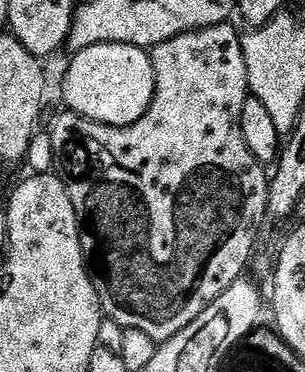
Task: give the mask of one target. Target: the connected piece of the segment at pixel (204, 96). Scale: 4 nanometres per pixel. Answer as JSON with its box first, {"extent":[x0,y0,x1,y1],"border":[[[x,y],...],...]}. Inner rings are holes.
{"extent":[49,22,269,341],"border":[[[234,22],[218,23],[212,27],[206,27],[200,31],[186,31],[185,34],[177,36],[170,44],[171,50],[171,68],[168,69],[167,75],[160,74],[157,79],[157,87],[159,92],[153,97],[151,108],[139,118],[136,123],[128,127],[107,127],[103,123],[95,123],[92,119],[86,119],[78,115],[76,111],[64,110],[63,115],[59,115],[55,119],[55,124],[49,127],[52,137],[53,153],[55,154],[54,168],[59,180],[65,185],[65,189],[69,193],[69,201],[73,201],[73,209],[79,218],[79,225],[82,231],[83,253],[87,261],[87,269],[91,272],[91,280],[95,286],[95,292],[99,295],[99,305],[104,316],[107,315],[113,322],[119,323],[120,328],[132,327],[133,329],[141,329],[141,333],[149,333],[149,337],[153,337],[157,341],[164,339],[172,339],[177,333],[181,333],[181,329],[185,329],[185,325],[189,325],[196,319],[201,312],[221,293],[225,293],[225,289],[229,289],[229,285],[233,285],[233,281],[237,281],[244,274],[243,271],[247,267],[247,262],[251,259],[251,250],[255,247],[255,238],[259,235],[259,226],[265,223],[267,219],[267,189],[269,186],[269,171],[262,163],[258,163],[253,157],[253,153],[249,153],[249,145],[245,145],[245,137],[241,137],[241,109],[245,105],[245,101],[249,97],[247,86],[245,57],[242,56],[242,38],[240,32],[235,32]]]}

